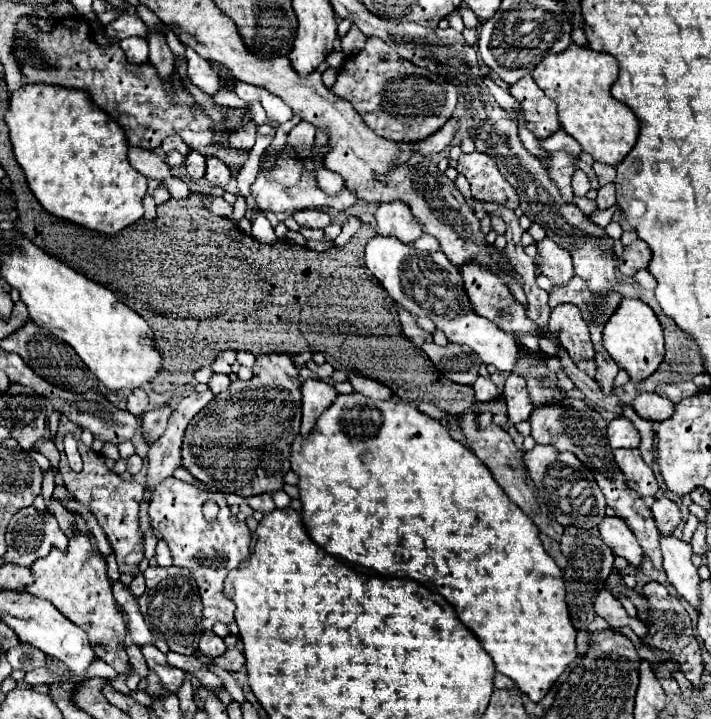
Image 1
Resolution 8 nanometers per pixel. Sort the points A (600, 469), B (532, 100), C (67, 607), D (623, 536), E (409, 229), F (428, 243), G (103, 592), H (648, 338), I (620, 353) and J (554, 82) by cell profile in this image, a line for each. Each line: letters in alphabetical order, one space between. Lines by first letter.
A
B
C G
D
E
F
H I
J

